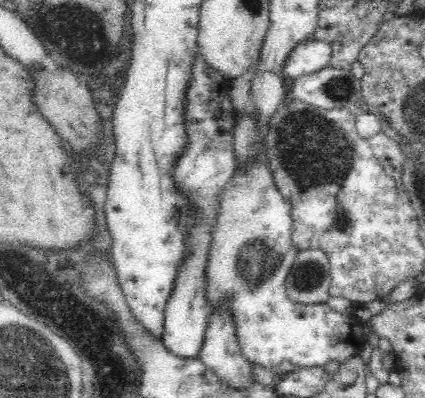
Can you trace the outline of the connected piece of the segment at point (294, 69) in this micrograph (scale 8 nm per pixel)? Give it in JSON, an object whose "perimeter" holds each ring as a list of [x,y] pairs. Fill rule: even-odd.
{"perimeter":[[[307,39],[299,42],[296,48],[289,52],[283,64],[283,76],[290,80],[317,72],[329,64],[331,48],[327,42]]]}

